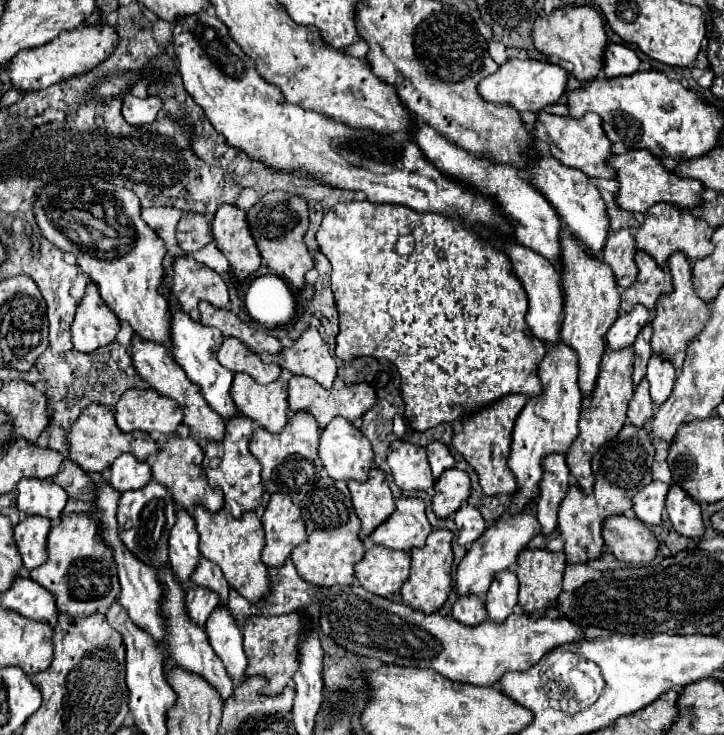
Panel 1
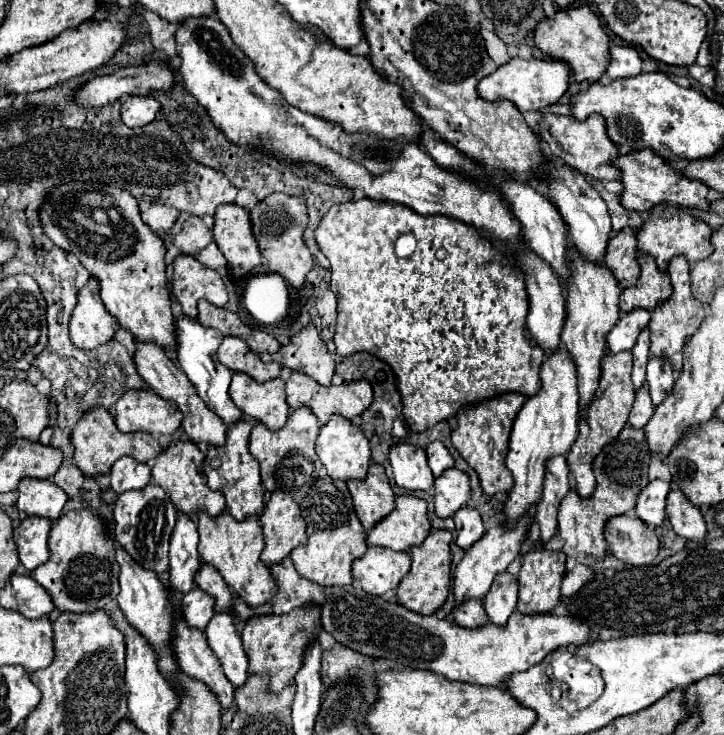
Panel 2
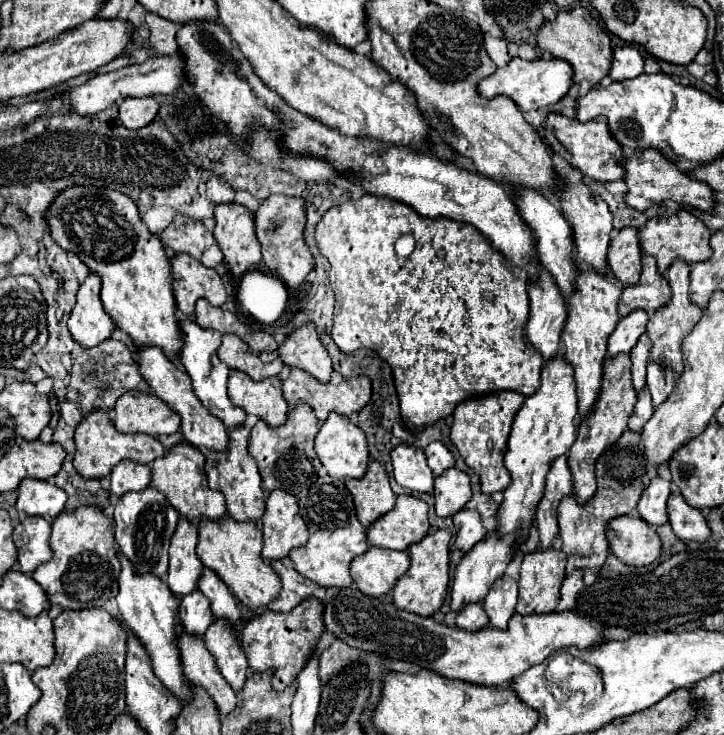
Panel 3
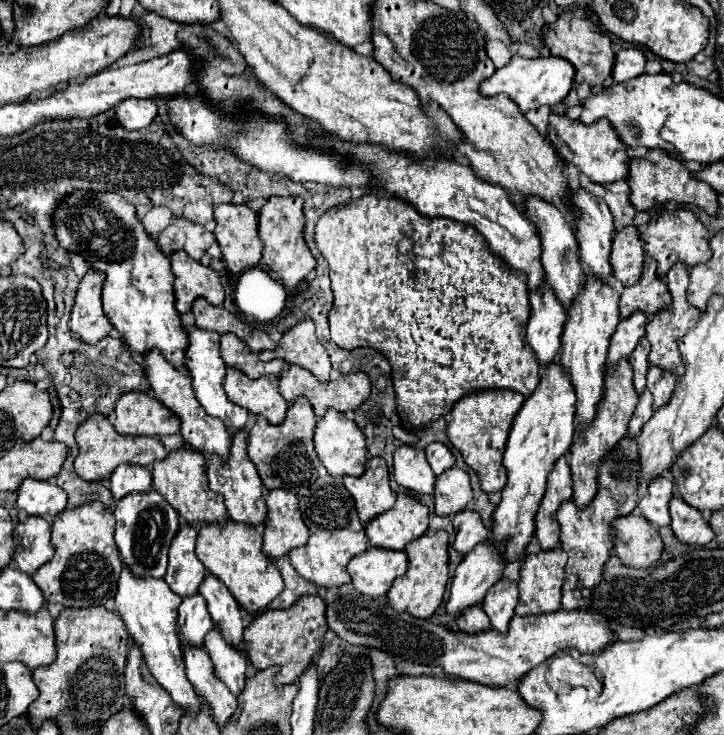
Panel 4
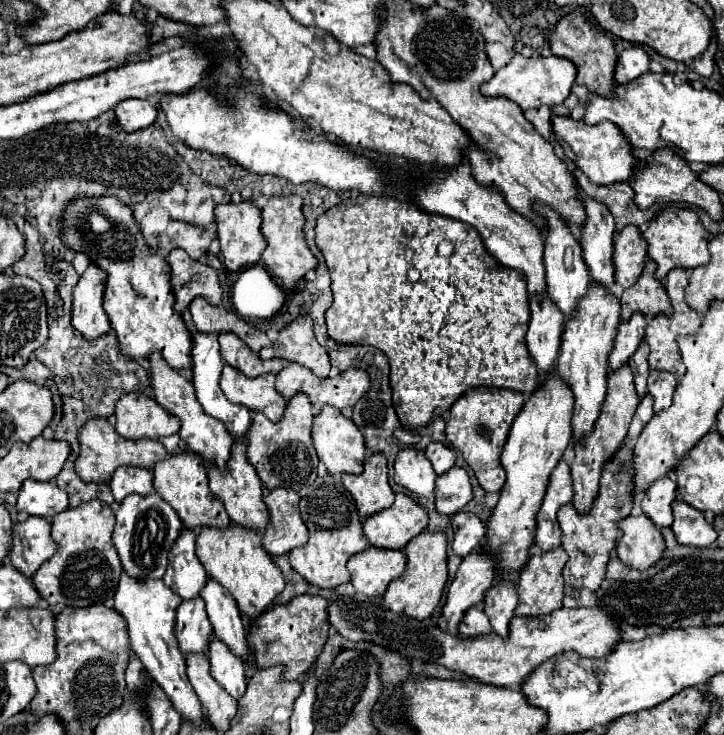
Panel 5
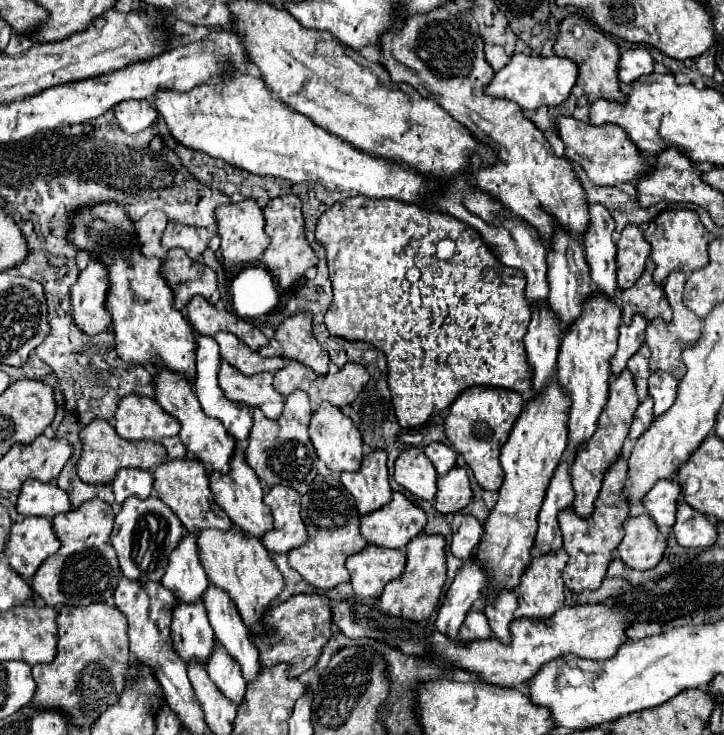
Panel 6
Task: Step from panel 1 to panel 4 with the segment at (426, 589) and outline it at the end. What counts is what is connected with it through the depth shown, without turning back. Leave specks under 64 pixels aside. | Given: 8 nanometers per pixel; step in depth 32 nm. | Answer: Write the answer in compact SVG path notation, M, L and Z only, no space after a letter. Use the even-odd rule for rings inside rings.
M444 530L426 532L406 546L408 570L404 576L392 582L388 590L388 604L398 612L408 612L416 618L430 618L442 604L442 596L448 582L448 534Z

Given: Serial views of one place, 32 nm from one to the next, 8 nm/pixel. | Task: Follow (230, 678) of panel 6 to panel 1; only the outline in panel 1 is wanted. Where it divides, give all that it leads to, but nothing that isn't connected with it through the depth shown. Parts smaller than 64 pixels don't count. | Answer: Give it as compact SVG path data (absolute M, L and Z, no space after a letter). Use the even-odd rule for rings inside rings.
M216 608L204 626L210 646L222 660L228 676L234 684L242 684L246 678L246 654L242 650L242 632L236 628L228 608Z

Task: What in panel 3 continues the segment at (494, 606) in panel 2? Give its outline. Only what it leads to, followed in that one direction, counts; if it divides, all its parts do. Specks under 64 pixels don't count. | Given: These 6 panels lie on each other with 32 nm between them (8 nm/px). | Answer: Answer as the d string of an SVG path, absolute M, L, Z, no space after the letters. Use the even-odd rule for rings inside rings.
M502 576L492 584L482 604L490 618L490 624L498 630L504 630L508 626L508 620L514 614L516 602L518 602L518 584L512 578Z

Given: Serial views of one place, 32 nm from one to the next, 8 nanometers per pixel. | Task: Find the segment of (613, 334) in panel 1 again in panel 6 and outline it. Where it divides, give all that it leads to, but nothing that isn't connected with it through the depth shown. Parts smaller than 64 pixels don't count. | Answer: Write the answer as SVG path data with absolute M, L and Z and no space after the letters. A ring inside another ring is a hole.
M634 316L632 324L622 324L620 326L620 338L618 338L618 350L612 358L612 374L618 376L628 360L640 350L640 346L644 344L644 330L648 326L648 320L644 320L644 316Z

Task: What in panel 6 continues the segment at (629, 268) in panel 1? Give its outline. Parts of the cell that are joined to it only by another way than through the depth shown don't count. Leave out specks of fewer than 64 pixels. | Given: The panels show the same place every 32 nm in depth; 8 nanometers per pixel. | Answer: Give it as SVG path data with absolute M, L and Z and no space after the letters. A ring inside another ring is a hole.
M628 224L618 240L618 286L620 290L630 288L638 278L640 272L644 272L646 260L650 256L650 244L644 240L642 230L636 224Z

